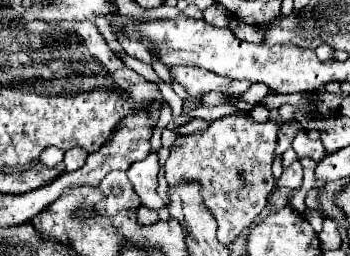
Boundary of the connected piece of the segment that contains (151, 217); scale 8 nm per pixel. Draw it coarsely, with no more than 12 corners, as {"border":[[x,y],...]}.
{"border":[[149,207],[137,209],[137,223],[149,225],[155,223],[157,211],[149,211]]}

